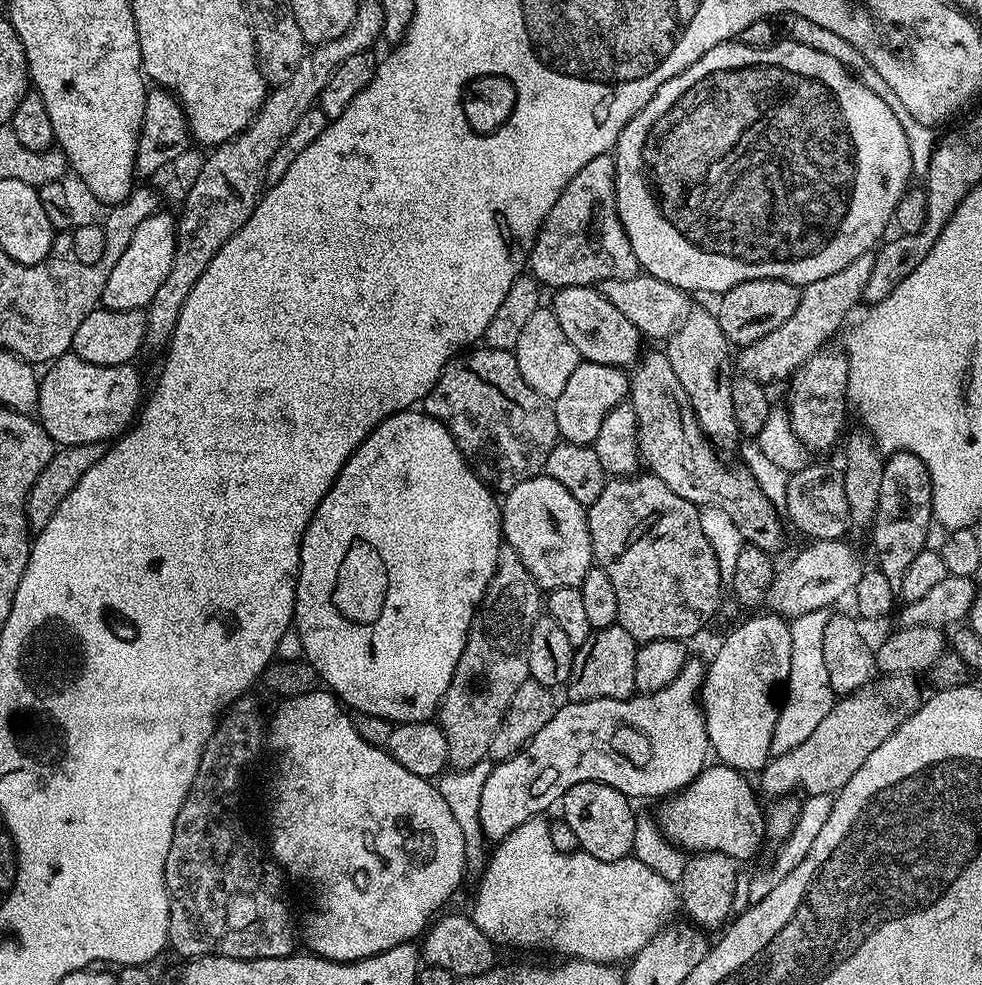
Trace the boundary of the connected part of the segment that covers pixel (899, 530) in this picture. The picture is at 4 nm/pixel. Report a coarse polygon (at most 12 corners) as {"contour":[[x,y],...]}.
{"contour":[[885,459],[870,525],[880,572],[900,589],[933,523],[926,462]]}

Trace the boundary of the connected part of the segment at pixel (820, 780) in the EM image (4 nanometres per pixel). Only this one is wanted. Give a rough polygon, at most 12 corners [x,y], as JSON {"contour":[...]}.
{"contour":[[916,676],[839,697],[758,773],[768,798],[831,797],[920,709]]}

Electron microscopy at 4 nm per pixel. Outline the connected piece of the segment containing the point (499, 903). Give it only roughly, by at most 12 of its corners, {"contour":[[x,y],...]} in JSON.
{"contour":[[522,822],[470,909],[497,946],[613,966],[678,912],[630,855],[554,850]]}

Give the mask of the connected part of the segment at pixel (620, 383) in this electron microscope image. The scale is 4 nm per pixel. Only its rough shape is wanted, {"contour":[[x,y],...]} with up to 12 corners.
{"contour":[[581,360],[554,402],[560,440],[595,445],[625,369]]}

